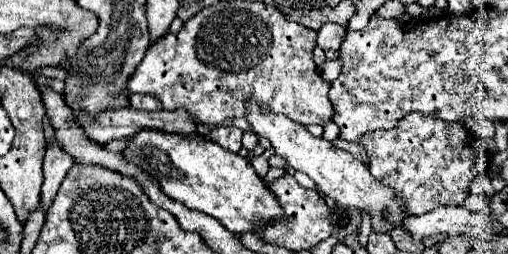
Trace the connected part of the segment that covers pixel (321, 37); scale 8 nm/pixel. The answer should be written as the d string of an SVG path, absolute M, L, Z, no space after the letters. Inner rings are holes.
M323 25L317 33L317 45L321 49L339 49L341 47L341 41L345 39L345 29L341 25Z

